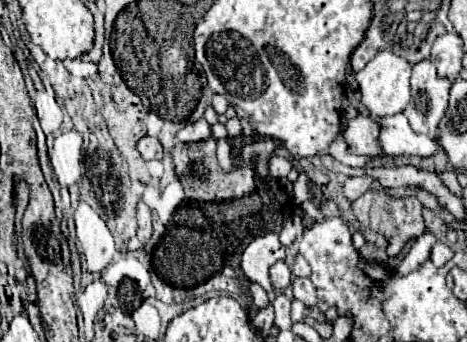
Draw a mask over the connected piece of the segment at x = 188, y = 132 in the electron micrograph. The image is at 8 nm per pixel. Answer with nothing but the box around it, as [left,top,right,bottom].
[178,118,212,142]

